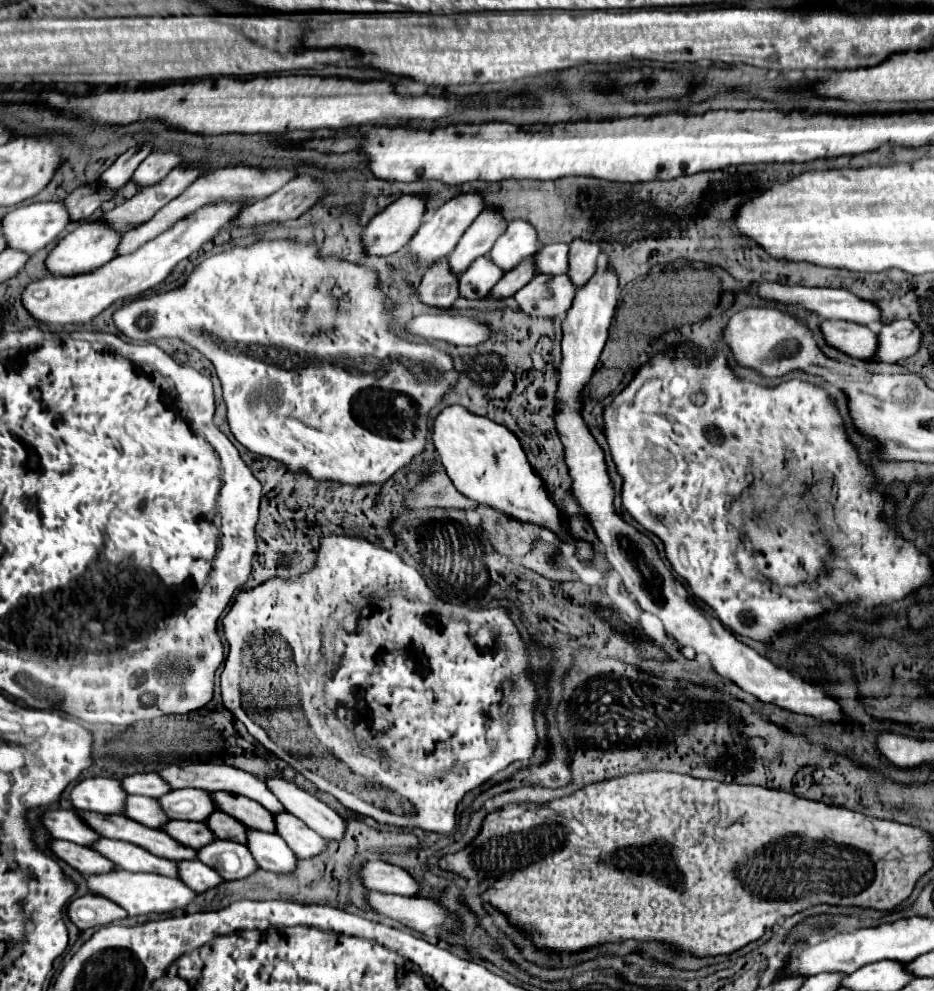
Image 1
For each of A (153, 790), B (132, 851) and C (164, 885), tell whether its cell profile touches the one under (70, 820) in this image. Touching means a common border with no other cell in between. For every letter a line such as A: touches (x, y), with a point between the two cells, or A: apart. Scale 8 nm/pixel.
A: apart
B: touches (94, 842)
C: apart

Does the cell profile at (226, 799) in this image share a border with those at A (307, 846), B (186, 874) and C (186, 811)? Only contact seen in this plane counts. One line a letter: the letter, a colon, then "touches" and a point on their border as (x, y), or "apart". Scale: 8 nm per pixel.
A: touches (274, 823)
B: apart
C: touches (213, 800)

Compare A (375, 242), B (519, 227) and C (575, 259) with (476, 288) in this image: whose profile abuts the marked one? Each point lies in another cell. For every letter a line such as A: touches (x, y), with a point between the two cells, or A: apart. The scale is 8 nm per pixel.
A: apart
B: touches (495, 264)
C: apart

